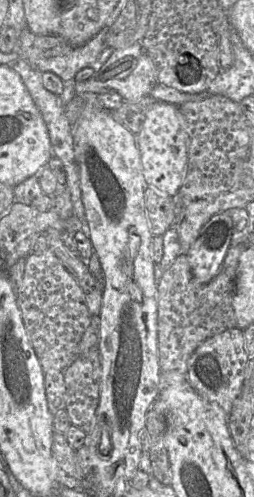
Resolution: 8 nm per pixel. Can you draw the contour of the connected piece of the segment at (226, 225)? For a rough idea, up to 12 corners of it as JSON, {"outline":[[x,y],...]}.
{"outline":[[229,210],[201,228],[187,256],[200,284],[219,273],[231,247]]}

